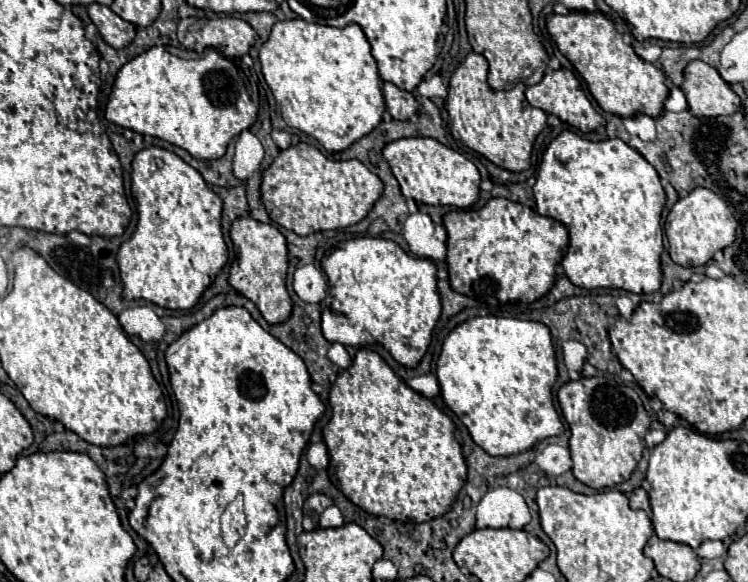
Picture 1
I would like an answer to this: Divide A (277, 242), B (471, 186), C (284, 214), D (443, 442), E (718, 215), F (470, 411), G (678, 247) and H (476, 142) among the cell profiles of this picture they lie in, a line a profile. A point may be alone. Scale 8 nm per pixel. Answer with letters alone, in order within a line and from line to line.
A
B
C
D
E G
F
H

